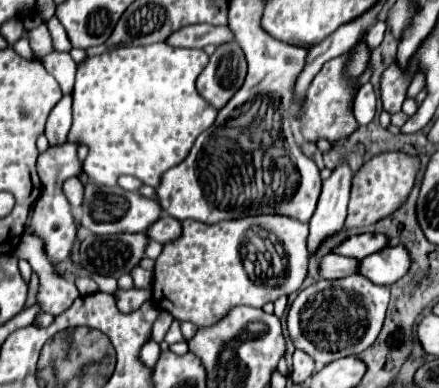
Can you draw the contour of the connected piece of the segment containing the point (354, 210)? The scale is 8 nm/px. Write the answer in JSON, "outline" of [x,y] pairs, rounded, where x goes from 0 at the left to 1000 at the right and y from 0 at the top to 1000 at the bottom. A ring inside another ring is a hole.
{"outline":[[[872,394],[850,405],[841,420],[831,420],[809,451],[800,477],[800,518],[795,518],[795,554],[786,580],[790,585],[827,585],[863,570],[863,559],[882,559],[882,549],[895,549],[932,503],[945,446],[954,436],[954,410],[932,405],[923,394]]]}

